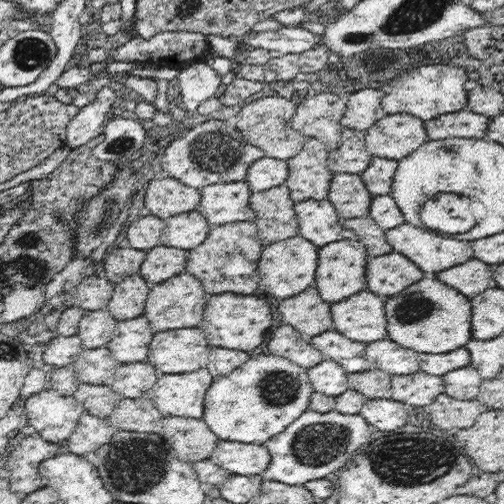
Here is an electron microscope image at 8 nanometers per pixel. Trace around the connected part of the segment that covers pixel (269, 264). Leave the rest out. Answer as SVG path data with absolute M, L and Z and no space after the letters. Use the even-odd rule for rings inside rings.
M300 235L288 238L284 242L276 242L270 246L264 246L262 258L258 262L262 284L266 286L266 292L276 298L290 298L294 294L300 294L303 290L315 286L314 272L318 260L319 247Z

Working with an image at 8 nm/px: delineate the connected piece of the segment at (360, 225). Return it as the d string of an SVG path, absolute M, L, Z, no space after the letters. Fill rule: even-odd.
M369 214L350 219L346 225L357 234L357 239L366 246L370 258L390 254L393 251L392 245L385 237L385 230L377 225Z

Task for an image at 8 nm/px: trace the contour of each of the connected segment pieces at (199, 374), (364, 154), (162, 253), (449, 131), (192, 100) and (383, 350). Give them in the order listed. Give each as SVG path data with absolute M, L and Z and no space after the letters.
M206 369L182 374L159 374L146 396L164 416L185 416L202 419L204 392L212 384Z
M345 129L342 132L343 144L329 152L329 169L335 173L360 175L372 160L365 145L365 133Z
M161 244L147 251L139 275L150 285L186 273L189 250L172 248Z
M464 110L441 114L435 119L424 121L424 125L430 141L447 138L482 139L487 136L491 119L489 116Z
M197 62L182 69L178 76L178 104L184 105L186 110L196 112L200 102L217 96L223 89L221 78L206 62Z
M390 338L368 343L365 353L375 368L391 375L409 375L419 371L419 353L398 346Z

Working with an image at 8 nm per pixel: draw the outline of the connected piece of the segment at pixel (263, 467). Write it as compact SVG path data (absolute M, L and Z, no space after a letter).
M219 439L210 459L232 475L262 476L268 470L272 457L264 445Z

